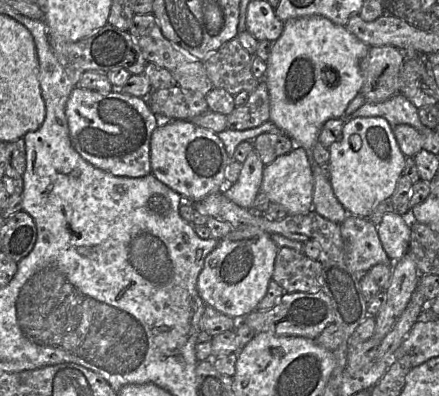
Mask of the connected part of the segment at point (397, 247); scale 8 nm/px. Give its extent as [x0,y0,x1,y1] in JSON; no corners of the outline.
[377,212,410,262]

